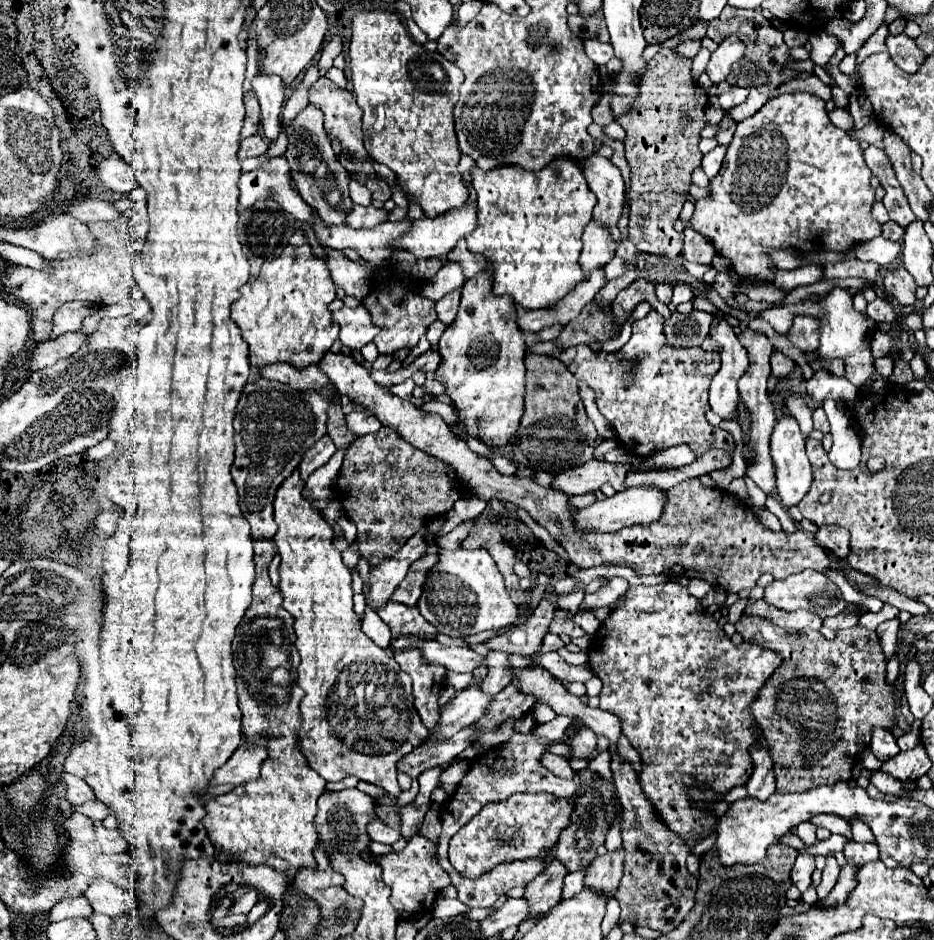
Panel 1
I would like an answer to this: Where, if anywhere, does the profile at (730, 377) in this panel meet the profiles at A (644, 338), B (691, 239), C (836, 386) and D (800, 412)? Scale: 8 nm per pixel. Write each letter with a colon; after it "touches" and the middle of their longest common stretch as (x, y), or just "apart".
A: touches (711, 381)
B: apart
C: apart
D: apart

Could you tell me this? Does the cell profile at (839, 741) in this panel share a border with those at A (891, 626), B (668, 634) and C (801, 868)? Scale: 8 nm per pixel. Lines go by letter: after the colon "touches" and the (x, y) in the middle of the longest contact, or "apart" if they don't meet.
A: touches (880, 645)
B: touches (768, 678)
C: apart

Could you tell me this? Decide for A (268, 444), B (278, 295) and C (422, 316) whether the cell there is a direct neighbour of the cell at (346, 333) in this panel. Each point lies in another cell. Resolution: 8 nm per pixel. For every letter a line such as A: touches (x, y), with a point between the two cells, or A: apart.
A: apart
B: touches (335, 324)
C: touches (372, 322)

